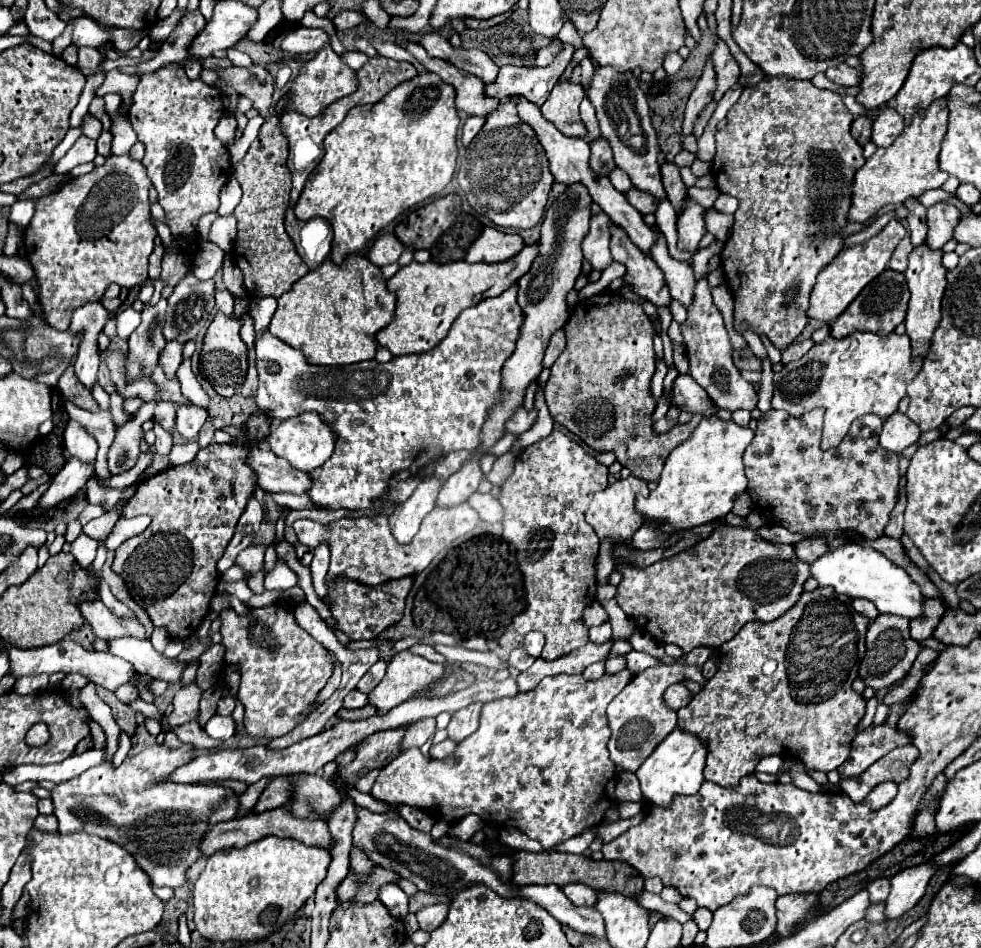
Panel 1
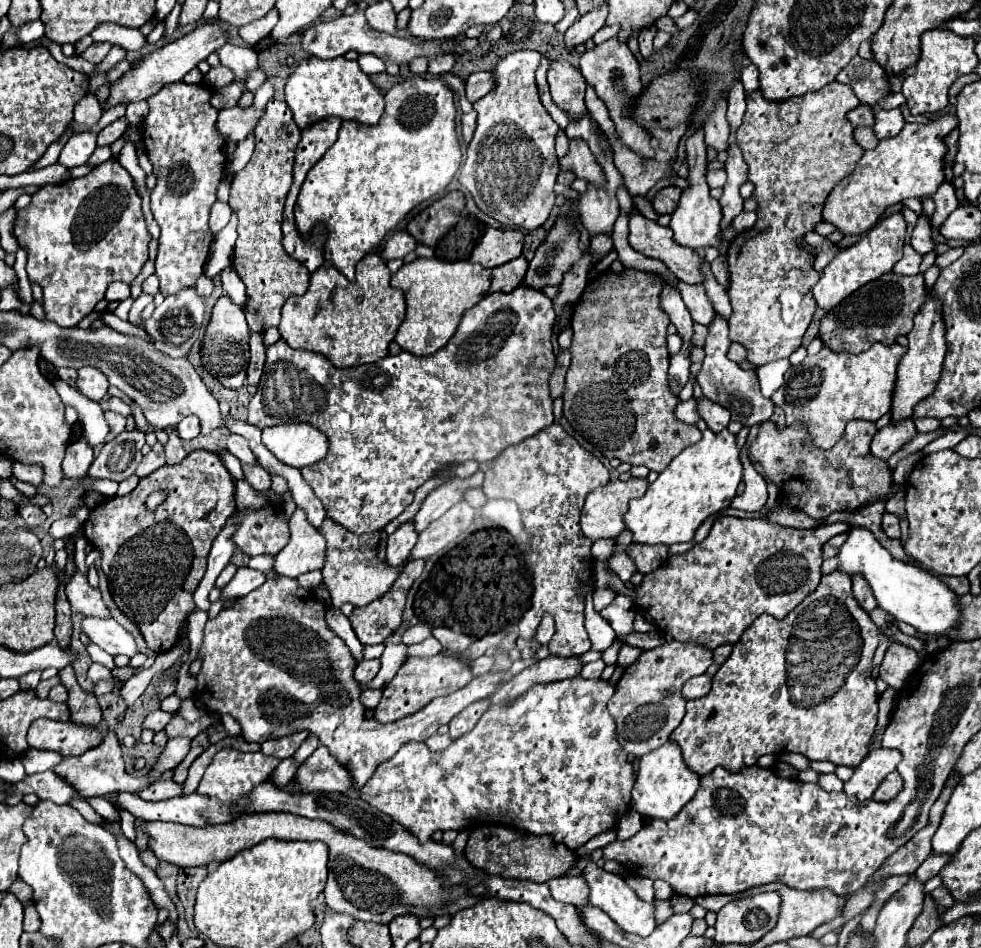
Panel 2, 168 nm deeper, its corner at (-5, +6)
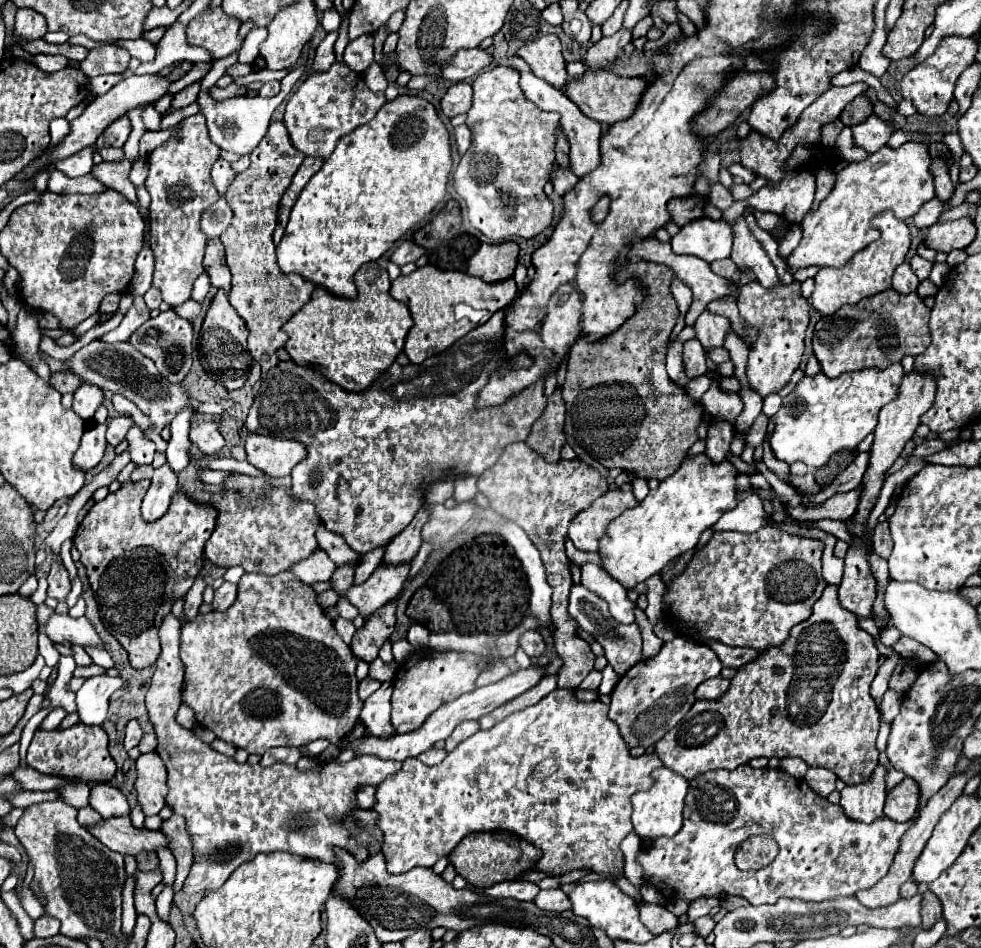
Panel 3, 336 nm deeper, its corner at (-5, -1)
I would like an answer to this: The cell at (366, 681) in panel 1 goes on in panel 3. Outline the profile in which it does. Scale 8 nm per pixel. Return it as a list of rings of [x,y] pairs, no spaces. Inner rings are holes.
[[[365,677],[365,679],[359,683],[359,699],[365,701],[365,699],[367,699],[371,693],[375,693],[379,687],[381,687],[379,681],[375,681],[375,679],[371,679],[371,677]]]

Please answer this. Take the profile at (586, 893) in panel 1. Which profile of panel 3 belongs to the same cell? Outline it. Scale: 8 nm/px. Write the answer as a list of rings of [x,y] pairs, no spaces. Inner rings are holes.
[[[547,889],[539,891],[539,895],[535,897],[535,905],[545,911],[567,911],[569,899],[561,889]]]

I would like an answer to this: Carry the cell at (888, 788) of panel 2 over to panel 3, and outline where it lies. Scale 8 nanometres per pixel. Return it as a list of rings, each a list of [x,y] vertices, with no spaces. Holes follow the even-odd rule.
[[[905,777],[897,787],[893,787],[887,793],[887,801],[885,801],[885,817],[889,817],[891,821],[897,823],[905,823],[915,819],[915,813],[919,809],[919,785],[917,781]]]

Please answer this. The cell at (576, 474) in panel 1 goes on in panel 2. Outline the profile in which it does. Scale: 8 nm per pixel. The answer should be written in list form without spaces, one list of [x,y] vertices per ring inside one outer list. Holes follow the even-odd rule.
[[[551,424],[521,444],[507,446],[491,470],[485,472],[483,490],[487,498],[507,498],[517,502],[525,532],[529,534],[525,558],[533,574],[531,608],[519,620],[519,634],[533,638],[543,614],[555,618],[555,636],[549,642],[551,656],[573,656],[591,650],[583,626],[585,592],[595,588],[593,580],[593,542],[581,532],[579,518],[585,498],[597,486],[609,482],[609,470],[587,452],[561,424]]]

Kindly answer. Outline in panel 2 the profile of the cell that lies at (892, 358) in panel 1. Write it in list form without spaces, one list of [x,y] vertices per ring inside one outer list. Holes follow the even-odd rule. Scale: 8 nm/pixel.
[[[875,342],[861,354],[833,352],[831,348],[823,346],[819,354],[807,356],[801,364],[791,366],[785,372],[785,382],[771,396],[771,400],[785,410],[787,424],[793,424],[795,420],[809,424],[813,444],[817,448],[833,448],[843,436],[845,424],[849,420],[879,420],[891,410],[897,382],[897,364],[905,352],[907,348],[897,342],[891,346]]]

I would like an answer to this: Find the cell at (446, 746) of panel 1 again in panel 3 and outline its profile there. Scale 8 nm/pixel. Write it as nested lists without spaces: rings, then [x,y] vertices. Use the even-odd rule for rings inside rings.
[[[429,749],[429,751],[421,753],[417,759],[425,765],[439,765],[445,759],[445,755],[447,755],[445,749]]]

